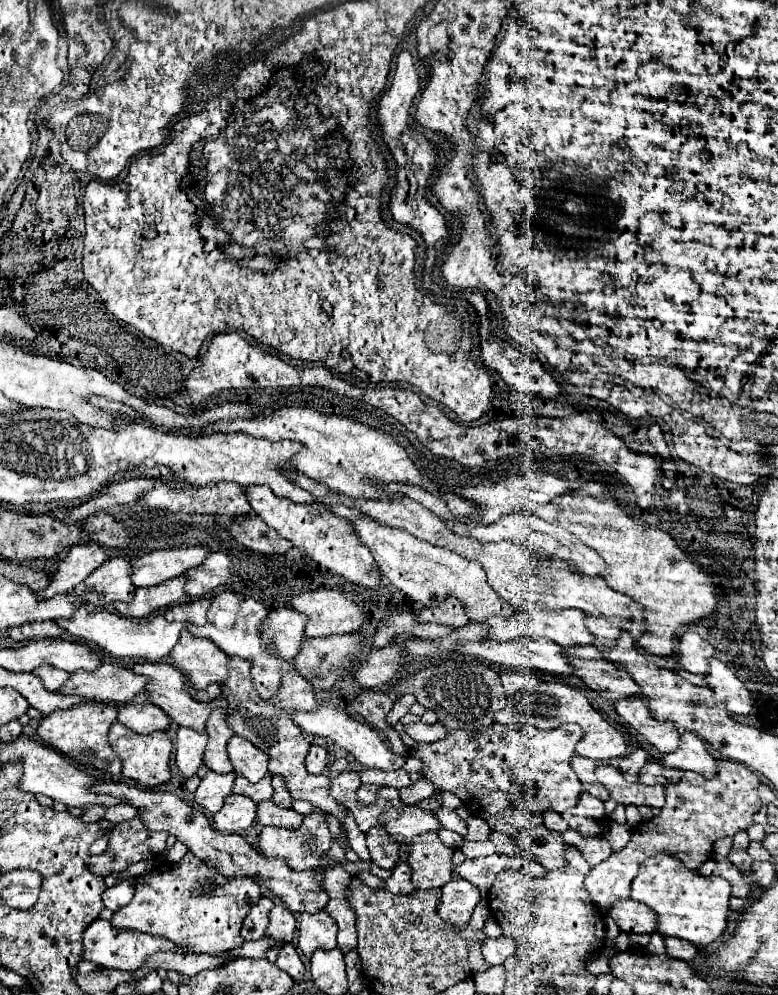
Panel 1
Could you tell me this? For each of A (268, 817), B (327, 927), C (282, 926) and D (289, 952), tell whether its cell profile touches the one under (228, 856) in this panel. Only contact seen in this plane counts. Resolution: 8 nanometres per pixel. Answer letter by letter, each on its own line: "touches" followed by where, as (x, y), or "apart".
A: apart
B: touches (311, 912)
C: touches (289, 909)
D: apart

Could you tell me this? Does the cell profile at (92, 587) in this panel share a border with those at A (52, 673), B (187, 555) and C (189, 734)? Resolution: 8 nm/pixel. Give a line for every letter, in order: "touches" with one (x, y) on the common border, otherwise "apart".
A: apart
B: touches (130, 575)
C: apart

